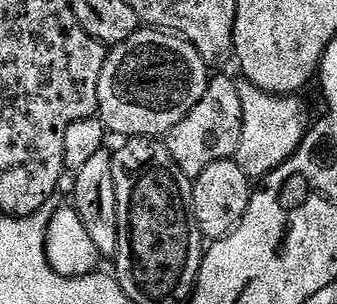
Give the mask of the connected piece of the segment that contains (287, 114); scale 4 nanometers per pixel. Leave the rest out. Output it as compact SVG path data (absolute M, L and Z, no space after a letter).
M241 81L238 85L241 108L244 115L244 127L241 128L240 146L235 154L235 162L240 164L240 170L252 180L260 180L280 167L298 150L300 143L307 137L308 112L297 95L276 95L256 88L251 82Z

